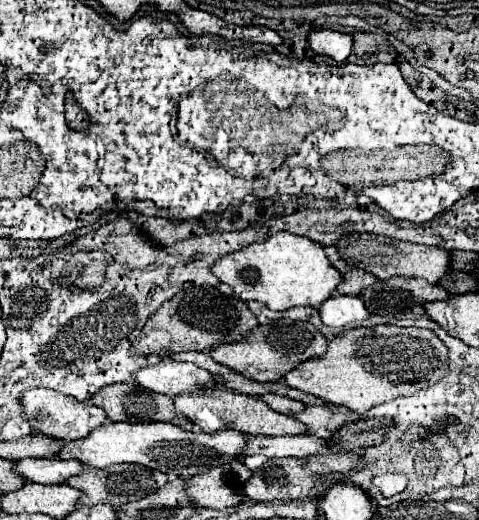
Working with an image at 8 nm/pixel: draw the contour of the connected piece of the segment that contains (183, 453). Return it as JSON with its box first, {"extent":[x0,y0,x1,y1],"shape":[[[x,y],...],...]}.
{"extent":[57,422,251,478],"shape":[[[107,422],[93,430],[83,440],[65,442],[63,450],[57,454],[59,458],[75,458],[93,468],[109,468],[121,462],[133,462],[147,468],[157,468],[165,474],[173,474],[179,478],[191,478],[195,474],[203,474],[211,468],[221,466],[223,462],[241,460],[243,452],[251,440],[251,434],[241,434],[237,430],[219,430],[213,434],[207,432],[187,432],[175,424],[129,424],[129,422]]]}

